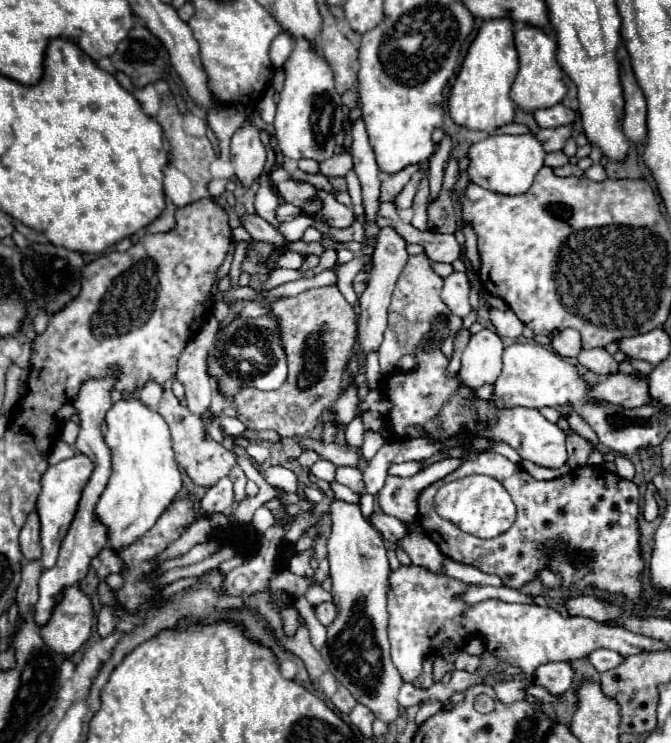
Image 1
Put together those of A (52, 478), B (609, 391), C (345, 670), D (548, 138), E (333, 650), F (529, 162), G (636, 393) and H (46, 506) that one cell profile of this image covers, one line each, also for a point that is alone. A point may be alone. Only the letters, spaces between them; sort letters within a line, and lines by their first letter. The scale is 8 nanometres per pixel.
A H
B G
C E
D
F

